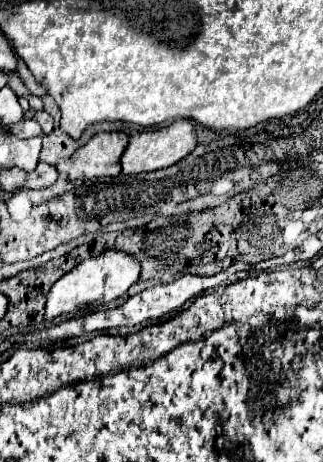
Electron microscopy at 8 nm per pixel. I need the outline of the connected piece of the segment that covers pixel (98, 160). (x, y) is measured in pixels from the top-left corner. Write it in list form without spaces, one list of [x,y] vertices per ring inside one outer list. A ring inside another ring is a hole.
[[[121,132],[95,134],[85,146],[77,148],[71,156],[67,170],[69,182],[91,180],[119,174],[119,158],[127,146],[127,136]]]

